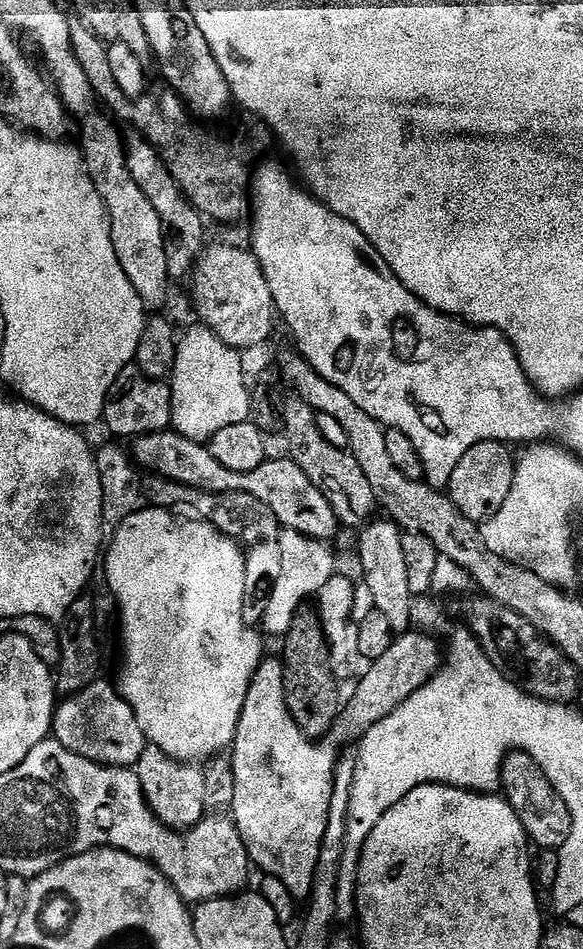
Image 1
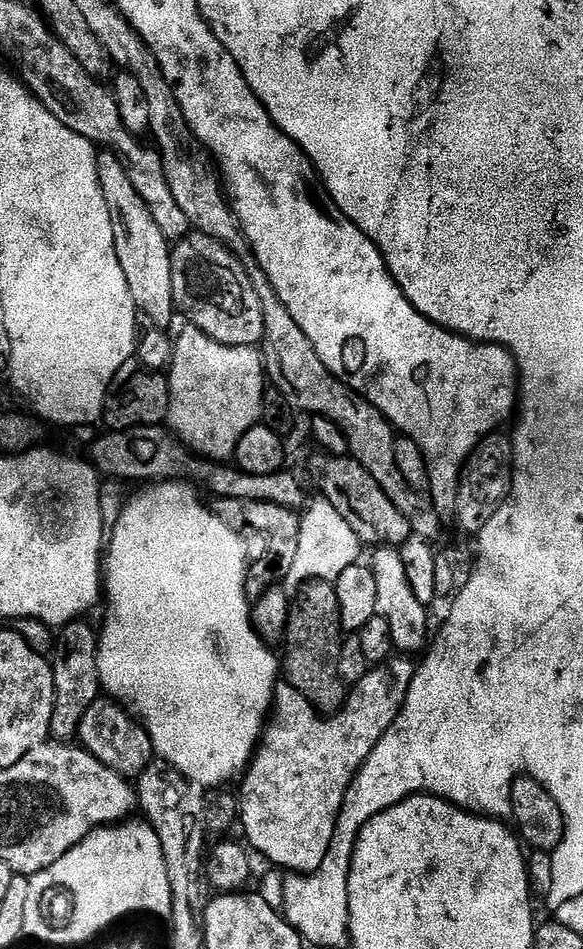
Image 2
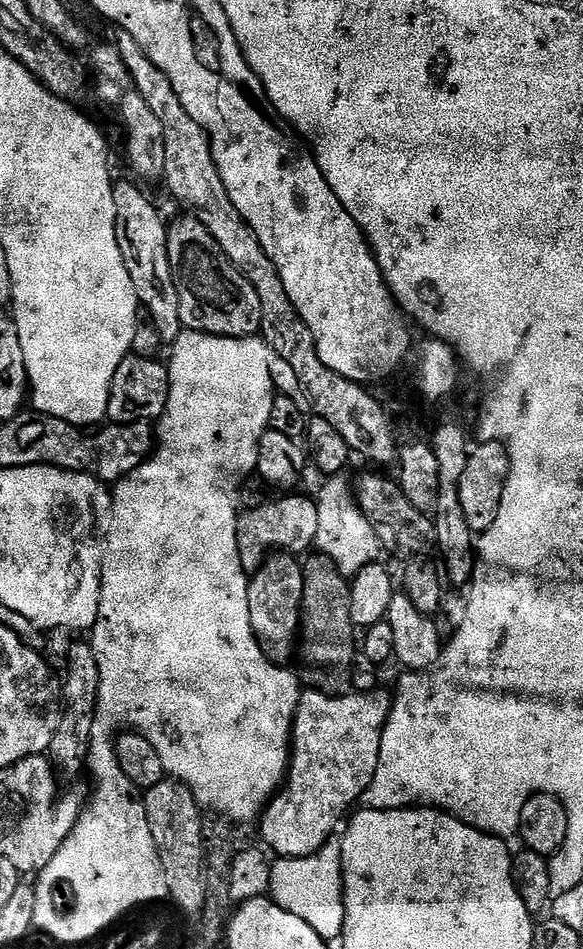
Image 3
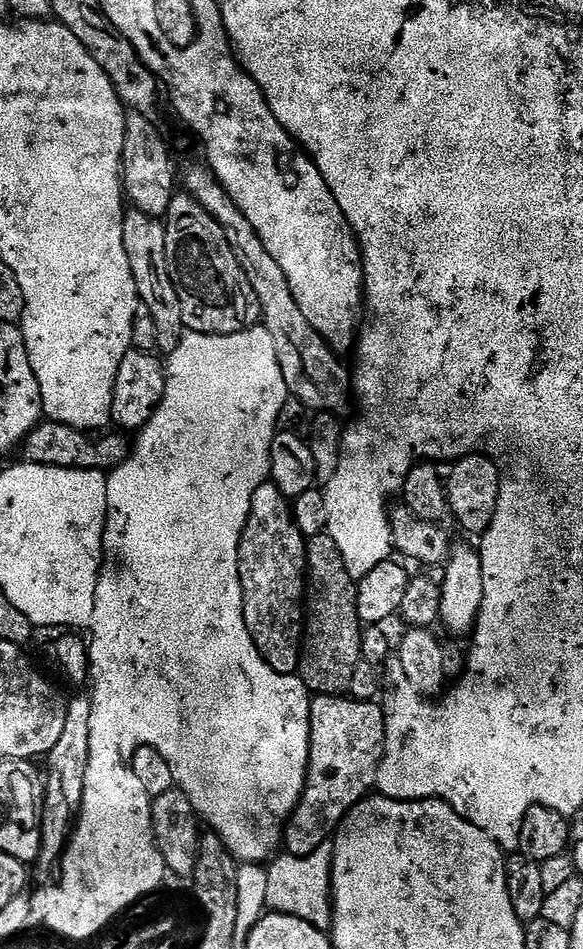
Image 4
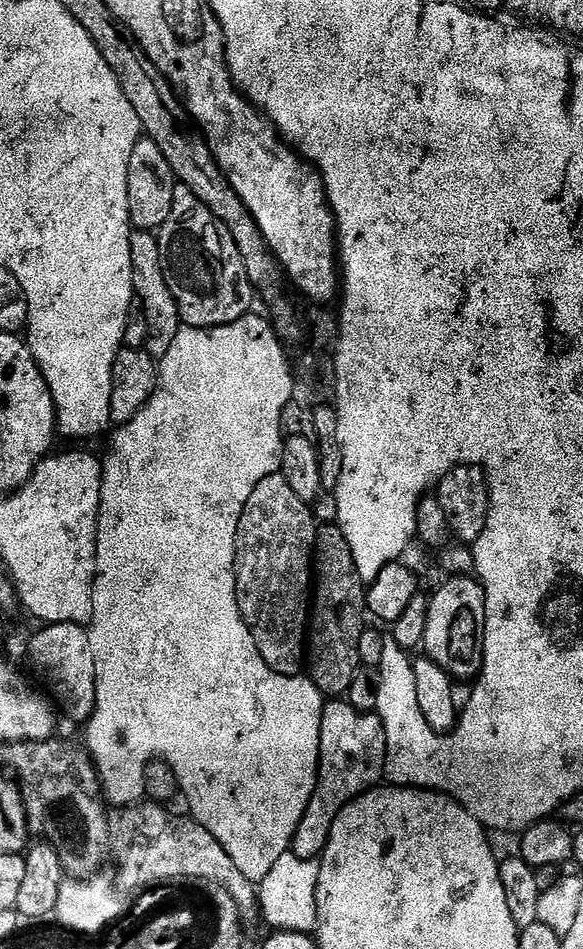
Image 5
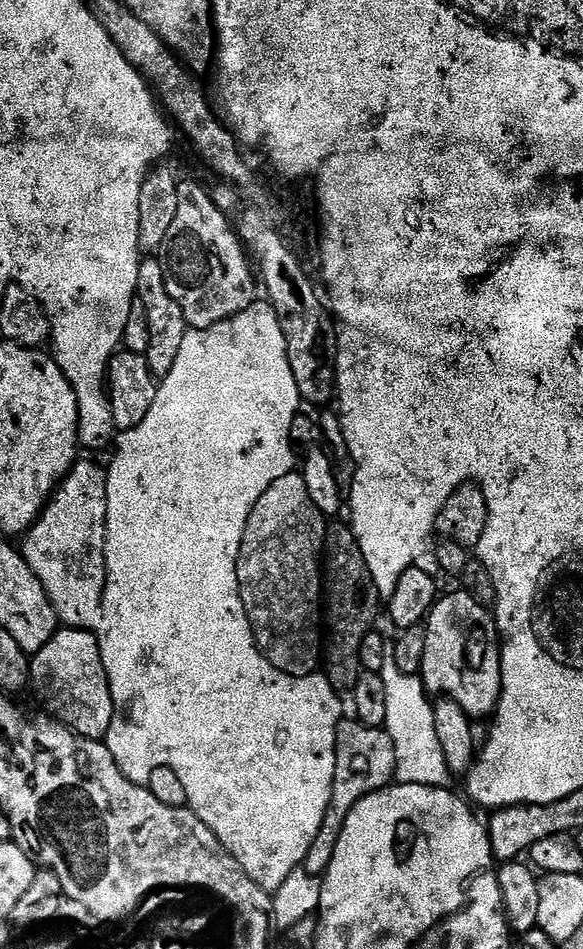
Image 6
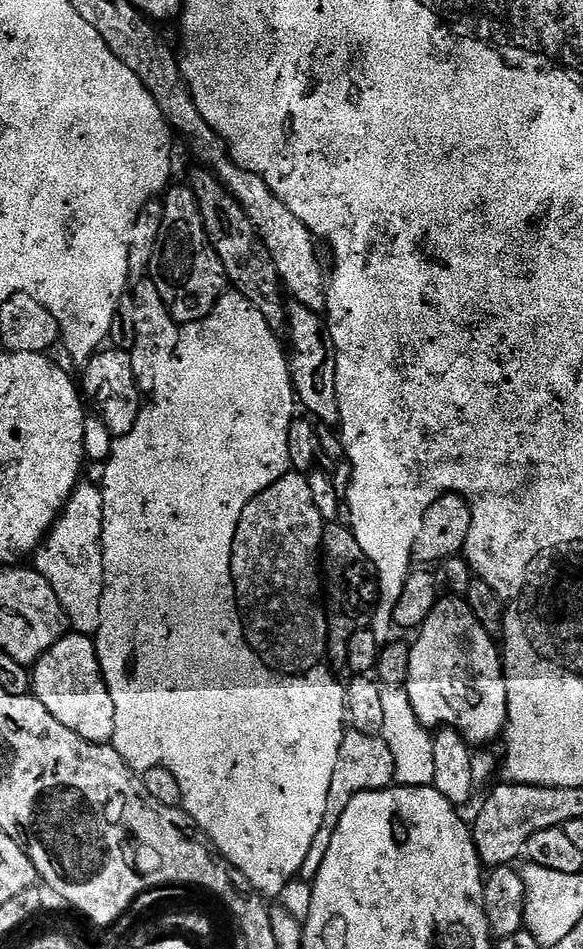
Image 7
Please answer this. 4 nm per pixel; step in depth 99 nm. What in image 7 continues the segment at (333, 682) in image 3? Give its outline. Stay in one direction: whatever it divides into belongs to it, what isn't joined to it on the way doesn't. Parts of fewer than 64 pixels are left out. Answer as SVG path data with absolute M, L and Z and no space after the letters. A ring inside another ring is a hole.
M328 522L324 525L322 560L326 565L327 659L344 666L348 662L350 638L373 623L380 599L380 586L370 558L366 558L366 554L362 554L362 546L358 546L358 538L354 538L347 523L340 523Z

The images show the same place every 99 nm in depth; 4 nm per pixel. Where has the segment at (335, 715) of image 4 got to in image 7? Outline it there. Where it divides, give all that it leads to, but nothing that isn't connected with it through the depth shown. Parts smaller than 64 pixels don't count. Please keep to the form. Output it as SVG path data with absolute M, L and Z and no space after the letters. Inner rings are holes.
M355 730L345 731L342 738L342 750L338 750L338 766L334 766L334 778L330 778L330 794L326 798L326 814L322 818L322 826L318 834L314 834L314 843L310 845L310 854L306 854L306 862L302 862L299 879L311 882L316 879L318 870L322 870L322 861L326 859L326 850L330 846L330 838L334 838L334 830L338 830L338 822L342 814L346 814L346 806L352 799L363 792L377 792L383 788L393 787L395 781L394 755L381 735L371 736Z

